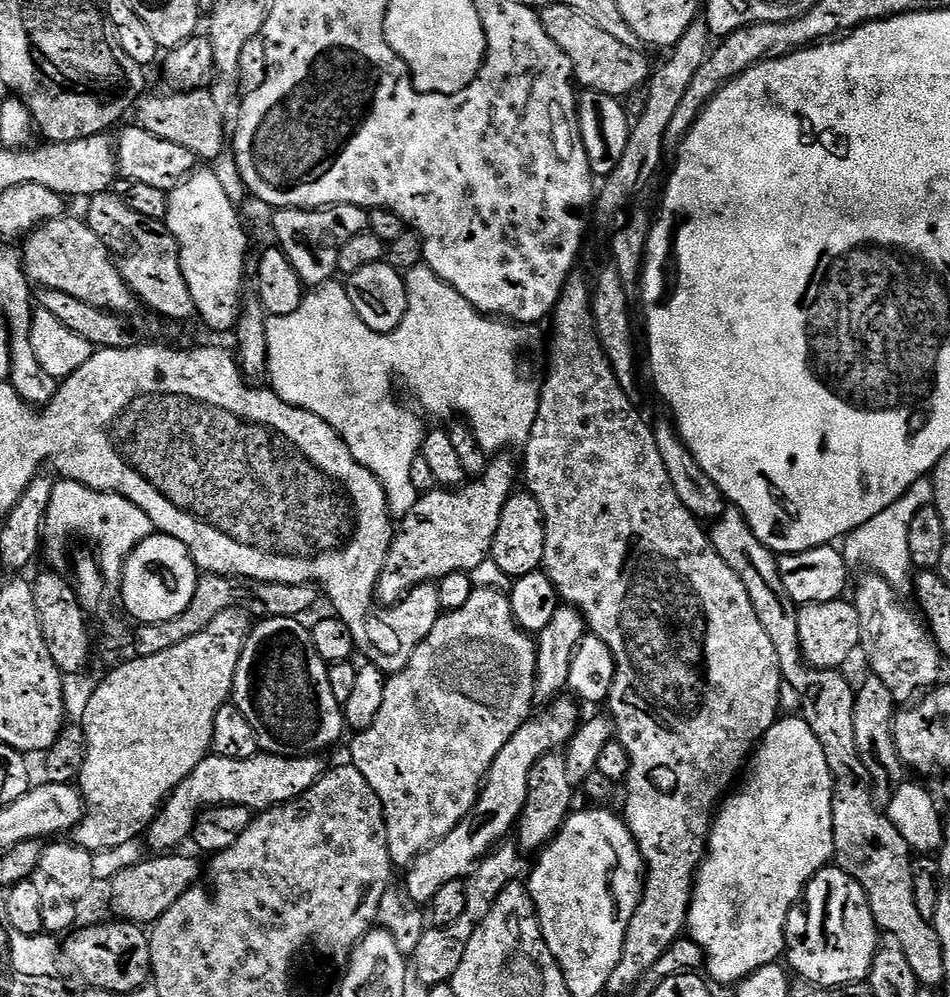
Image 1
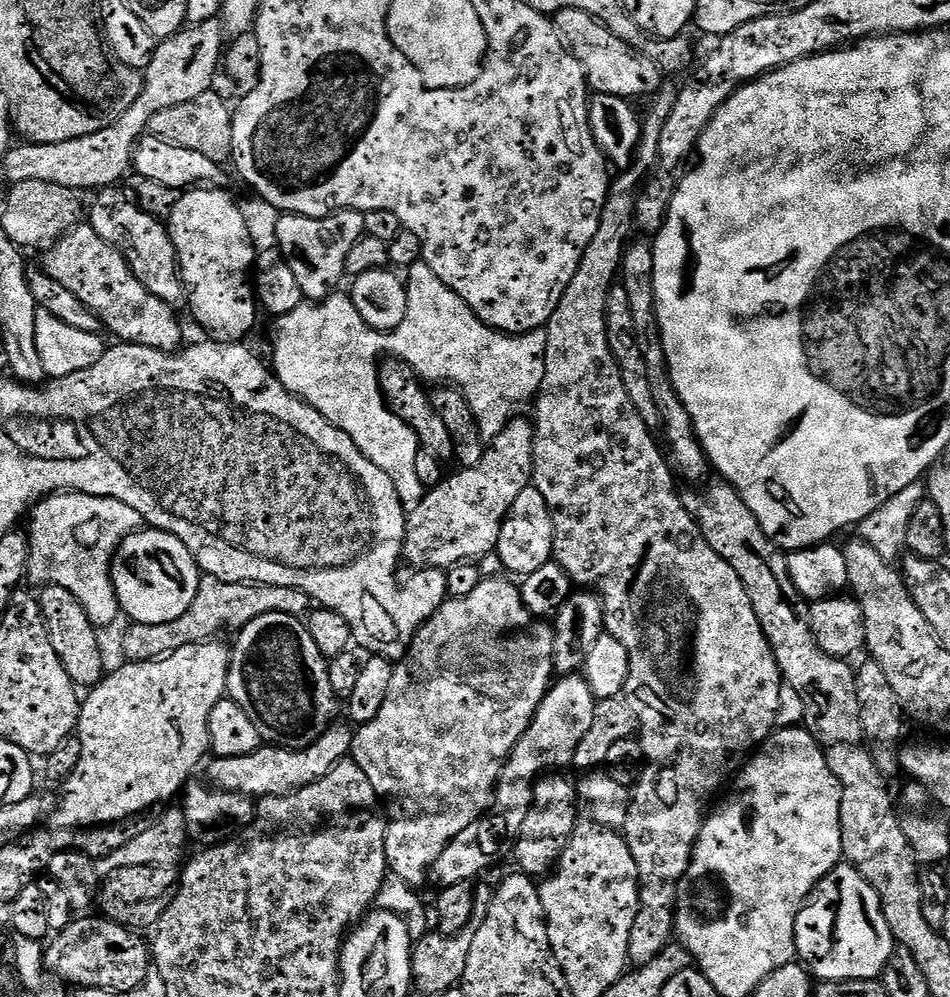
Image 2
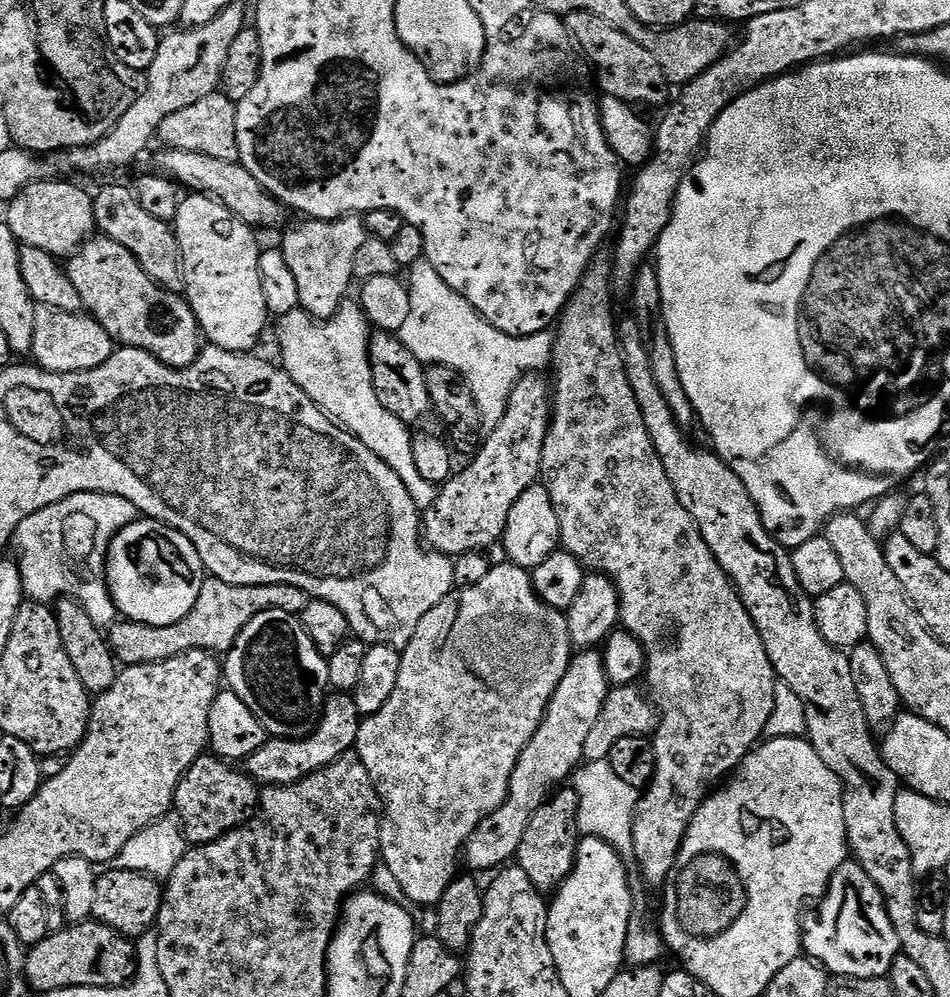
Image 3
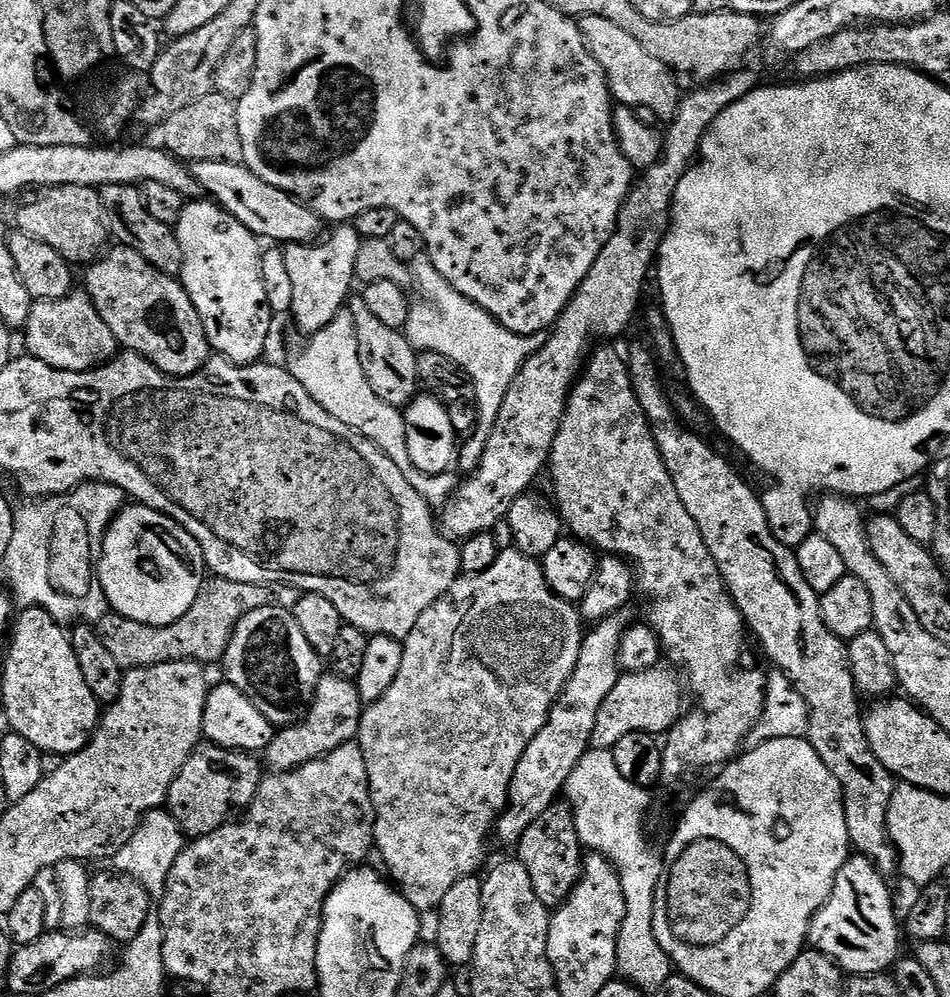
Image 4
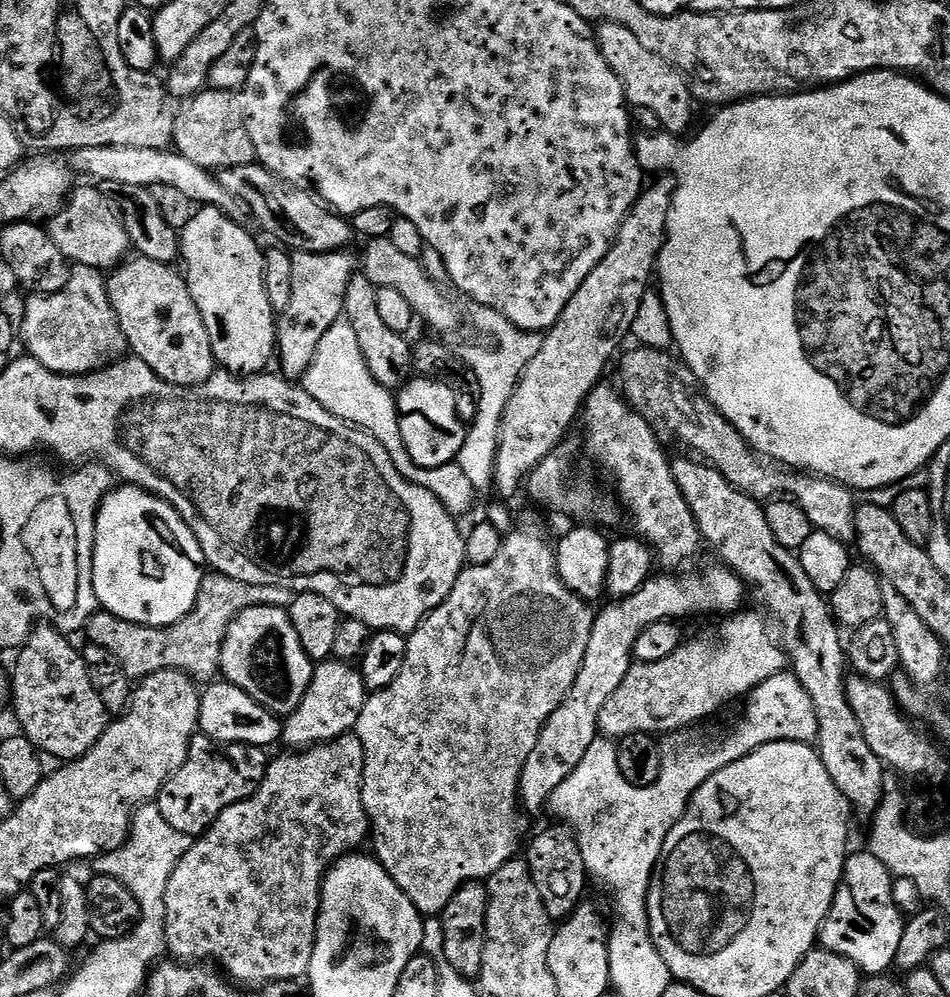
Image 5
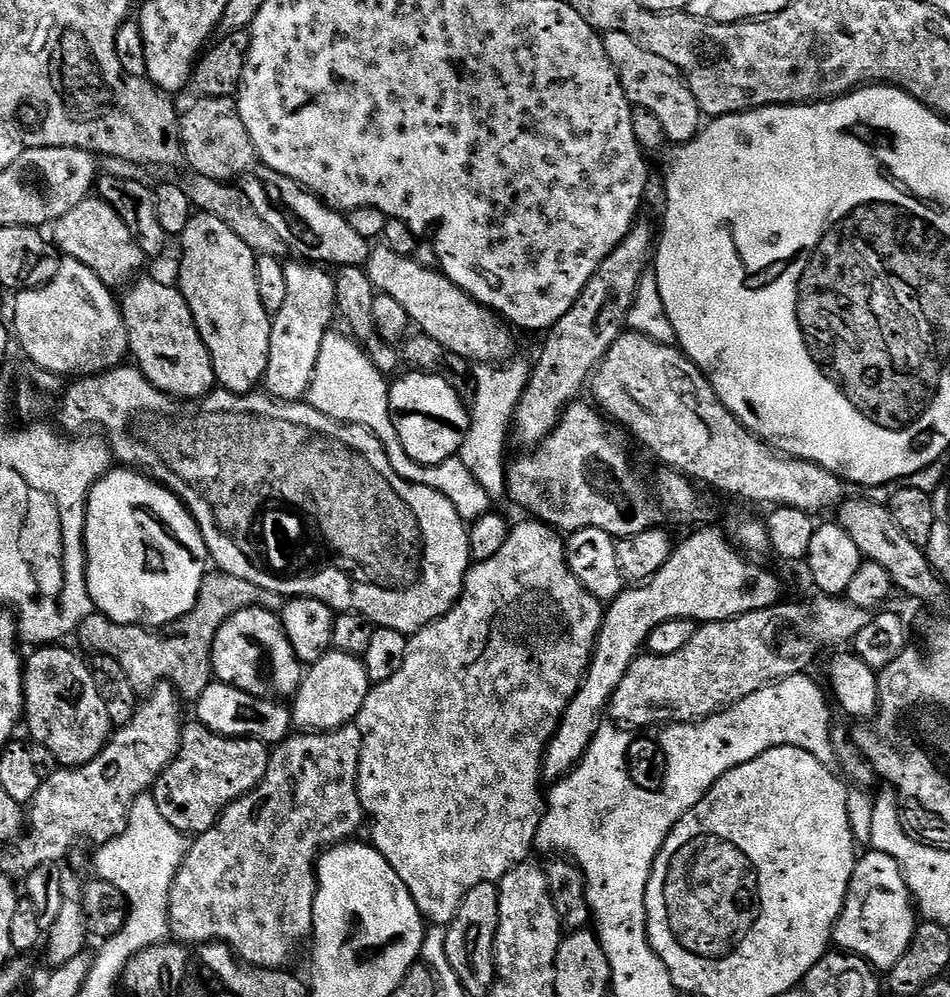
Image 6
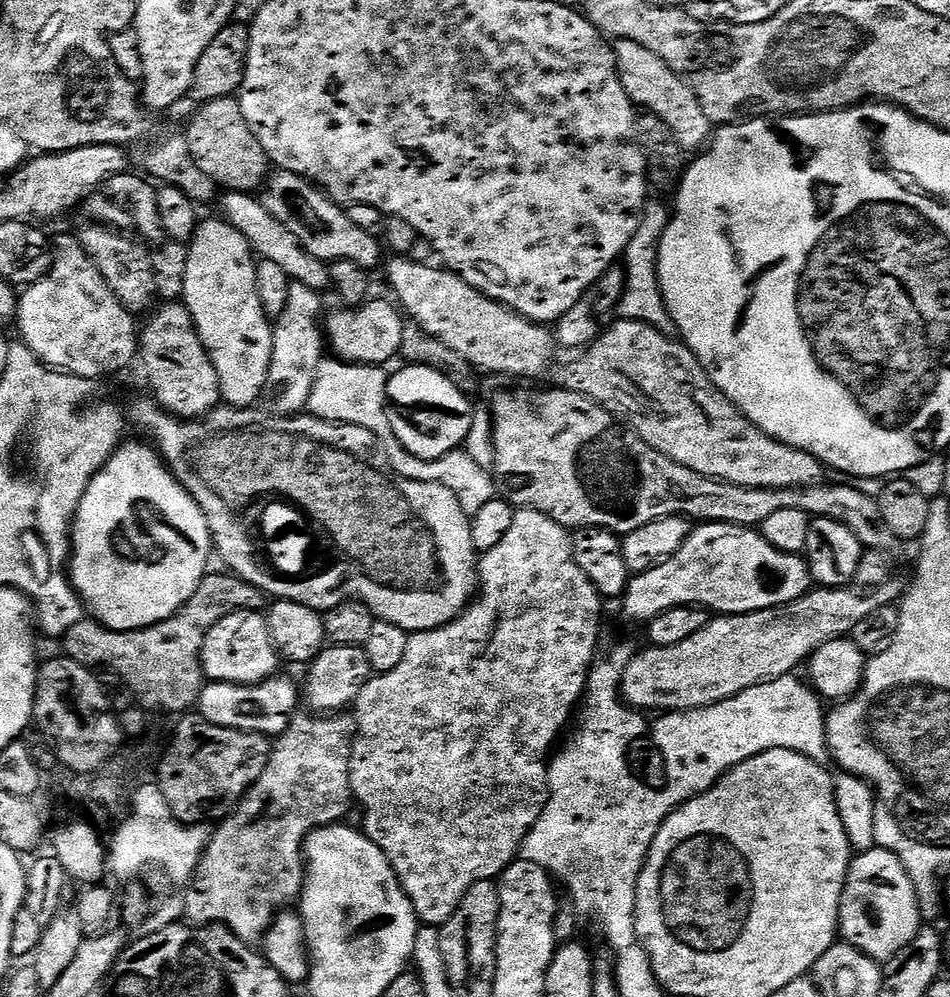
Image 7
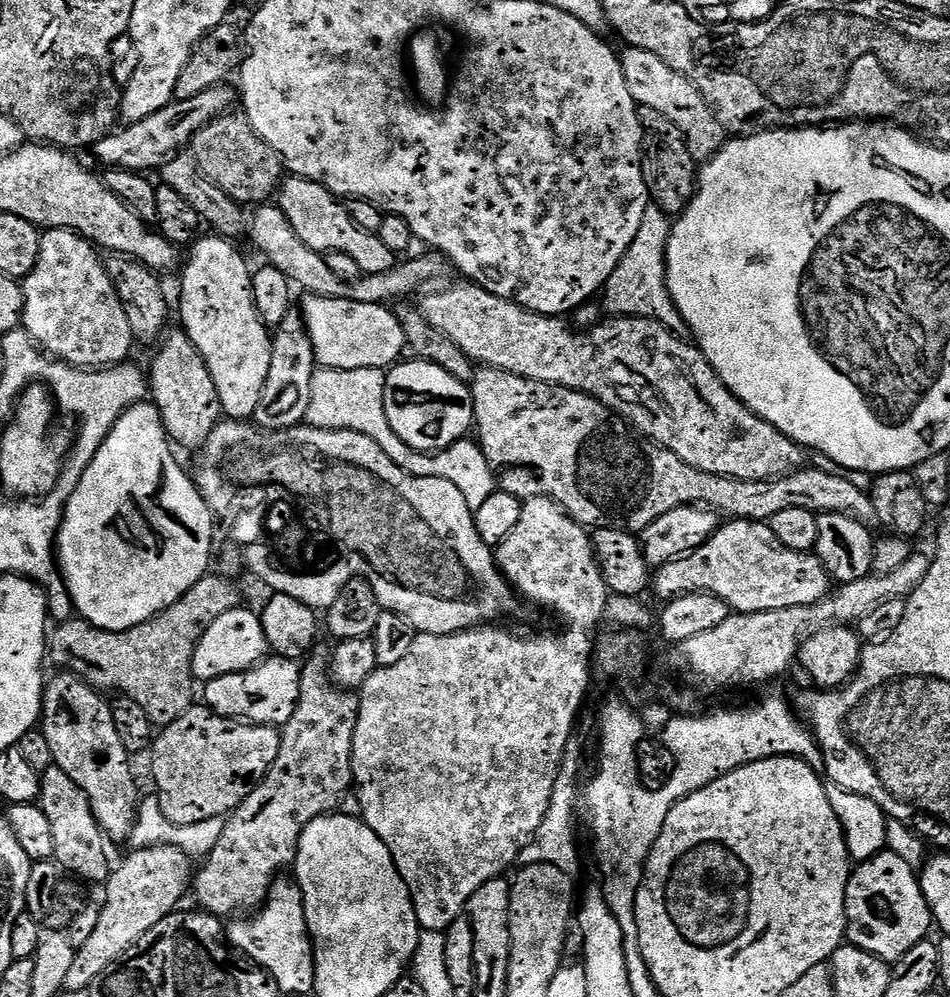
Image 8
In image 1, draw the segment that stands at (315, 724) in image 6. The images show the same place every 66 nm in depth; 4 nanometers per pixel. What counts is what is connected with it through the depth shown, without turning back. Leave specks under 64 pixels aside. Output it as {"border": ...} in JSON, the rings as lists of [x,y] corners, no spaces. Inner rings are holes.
{"border":[[[210,754],[202,762],[198,762],[198,766],[194,766],[194,770],[188,775],[183,782],[169,794],[167,800],[160,805],[160,811],[153,817],[152,823],[146,829],[147,843],[153,844],[156,850],[161,853],[168,854],[179,846],[183,840],[187,841],[191,837],[197,819],[205,807],[217,808],[218,806],[242,806],[243,808],[251,808],[253,810],[267,810],[276,808],[280,804],[285,804],[291,800],[296,800],[302,794],[306,794],[306,790],[310,790],[310,786],[314,786],[314,782],[318,782],[320,777],[326,771],[326,764],[323,764],[319,755],[315,756],[269,756],[267,754],[257,754],[254,758],[226,758],[225,756],[217,756]]]}

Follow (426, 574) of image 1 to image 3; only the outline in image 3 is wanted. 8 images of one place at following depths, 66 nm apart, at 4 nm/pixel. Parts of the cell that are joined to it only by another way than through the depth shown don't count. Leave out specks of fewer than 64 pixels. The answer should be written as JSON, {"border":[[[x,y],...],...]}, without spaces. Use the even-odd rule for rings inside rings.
{"border":[[[529,374],[523,376],[518,383],[514,386],[514,390],[510,394],[508,399],[508,405],[506,406],[506,414],[502,414],[502,418],[495,421],[491,426],[492,433],[483,437],[482,443],[476,450],[475,456],[471,457],[467,461],[468,464],[464,469],[457,471],[455,474],[449,476],[446,483],[439,485],[436,493],[436,500],[428,508],[423,509],[422,512],[422,536],[426,541],[427,547],[434,552],[441,552],[443,556],[451,556],[453,558],[466,554],[467,552],[478,552],[485,550],[491,543],[498,543],[502,541],[504,531],[506,530],[507,518],[510,515],[510,510],[513,509],[515,502],[518,498],[521,498],[524,491],[528,487],[537,483],[540,478],[540,467],[542,466],[542,446],[546,446],[546,434],[548,433],[549,422],[552,420],[552,393],[550,391],[550,384],[547,379],[543,380],[543,375]]]}

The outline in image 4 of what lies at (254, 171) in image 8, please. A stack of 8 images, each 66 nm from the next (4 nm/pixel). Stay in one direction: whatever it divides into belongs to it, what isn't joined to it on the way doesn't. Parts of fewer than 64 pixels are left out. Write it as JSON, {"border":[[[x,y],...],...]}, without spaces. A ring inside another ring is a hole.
{"border":[[[213,90],[198,102],[183,107],[162,124],[164,151],[172,153],[185,162],[209,160],[210,162],[241,163],[244,159],[244,150],[236,106],[237,101],[226,98],[221,92]]]}

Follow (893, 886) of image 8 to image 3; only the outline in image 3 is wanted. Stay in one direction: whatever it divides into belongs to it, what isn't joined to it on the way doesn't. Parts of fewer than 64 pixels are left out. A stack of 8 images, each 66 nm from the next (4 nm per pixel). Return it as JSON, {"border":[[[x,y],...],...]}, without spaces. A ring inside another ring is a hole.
{"border":[[[855,859],[838,866],[815,908],[816,913],[802,924],[802,952],[807,959],[815,960],[833,977],[887,977],[894,958],[901,955],[898,934],[890,922],[883,894]]]}

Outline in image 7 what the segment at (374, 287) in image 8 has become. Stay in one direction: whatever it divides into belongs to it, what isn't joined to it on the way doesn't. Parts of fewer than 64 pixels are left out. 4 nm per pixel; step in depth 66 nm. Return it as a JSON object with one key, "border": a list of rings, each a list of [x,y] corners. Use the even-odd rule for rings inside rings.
{"border":[[[225,191],[223,195],[220,200],[221,206],[224,207],[223,219],[233,224],[244,235],[253,253],[260,260],[278,262],[278,266],[286,270],[289,280],[310,286],[316,292],[323,293],[324,287],[326,289],[329,287],[328,264],[307,252],[298,242],[298,238],[294,238],[294,234],[290,234],[290,230],[286,230],[286,226],[282,226],[282,222],[278,222],[278,218],[274,218],[270,210],[266,210],[263,199],[257,198],[250,192]]]}

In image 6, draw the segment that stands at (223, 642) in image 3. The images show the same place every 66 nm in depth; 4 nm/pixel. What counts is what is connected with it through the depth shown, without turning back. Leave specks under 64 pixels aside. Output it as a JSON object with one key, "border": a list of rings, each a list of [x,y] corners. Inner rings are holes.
{"border":[[[212,570],[205,575],[198,590],[196,605],[173,624],[141,628],[139,624],[119,624],[105,616],[93,614],[80,624],[78,637],[81,646],[89,648],[89,653],[107,656],[114,661],[126,678],[130,678],[130,686],[134,686],[137,694],[147,694],[167,682],[185,701],[195,702],[214,682],[212,647],[218,630],[222,630],[226,621],[247,608],[279,610],[285,603],[285,596],[274,594],[274,590],[262,590],[262,586],[246,582],[246,578]]]}

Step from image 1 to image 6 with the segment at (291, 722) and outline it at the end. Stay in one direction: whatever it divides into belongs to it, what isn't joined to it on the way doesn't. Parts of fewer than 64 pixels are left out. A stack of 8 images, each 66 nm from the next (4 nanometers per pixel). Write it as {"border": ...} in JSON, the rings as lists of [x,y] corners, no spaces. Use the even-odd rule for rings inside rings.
{"border":[[[247,608],[231,616],[222,630],[218,630],[212,647],[212,670],[219,683],[234,686],[246,694],[292,698],[306,668],[294,654],[294,646],[286,638],[279,615],[267,608]]]}

